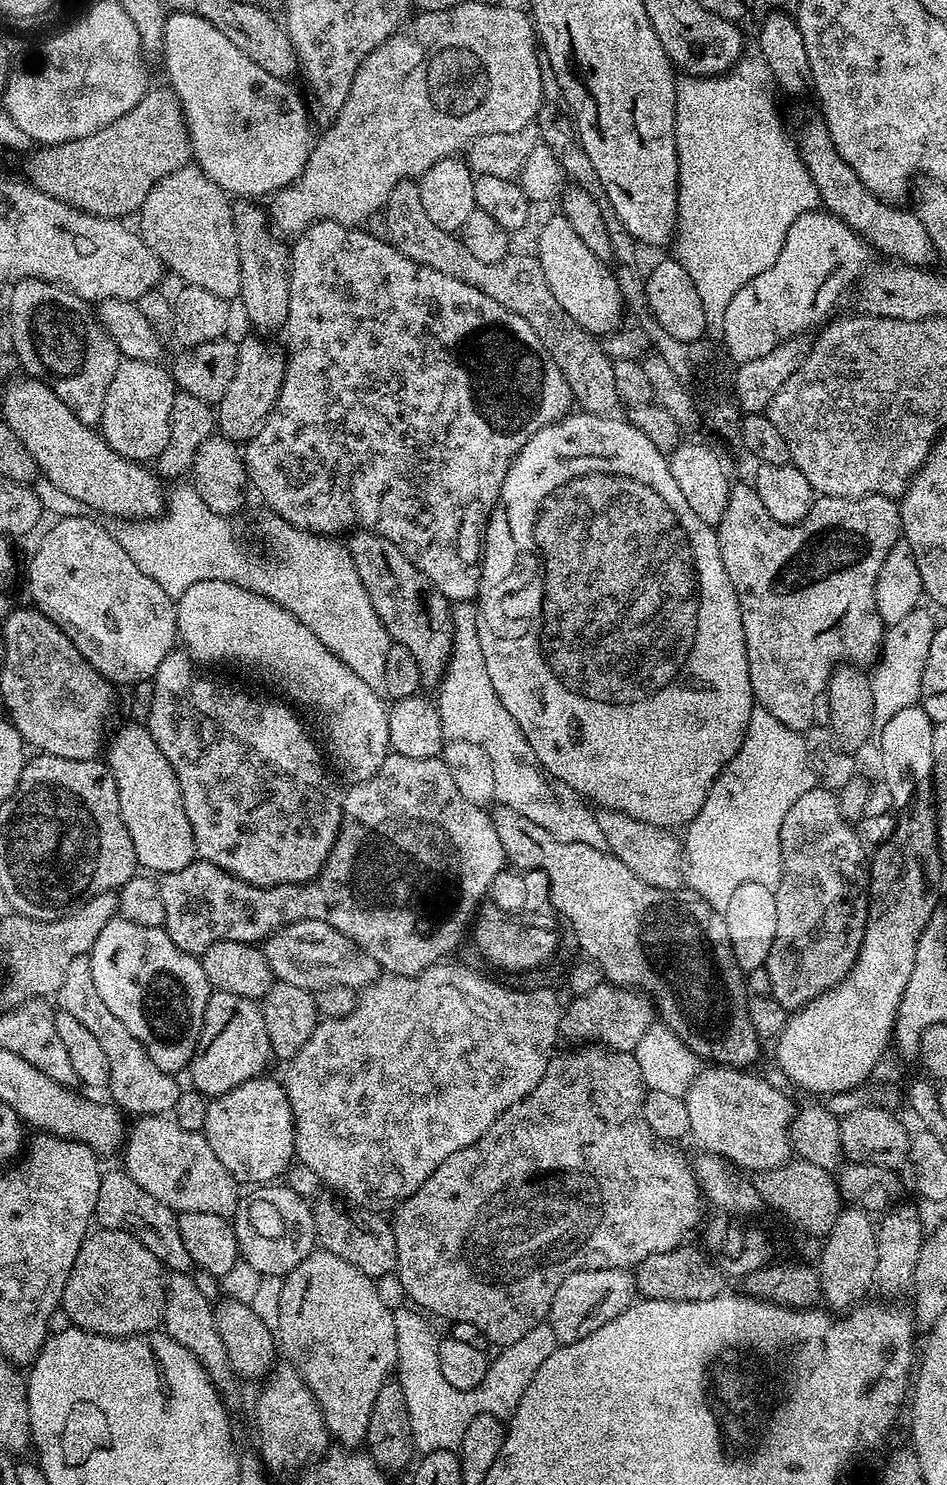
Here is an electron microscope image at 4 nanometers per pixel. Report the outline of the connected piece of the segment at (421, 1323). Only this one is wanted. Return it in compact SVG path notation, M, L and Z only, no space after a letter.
M406 1308L397 1309L393 1316L395 1318L395 1337L398 1338L396 1380L400 1383L405 1398L413 1447L421 1455L434 1453L440 1449L457 1453L461 1448L462 1438L465 1437L467 1427L479 1414L494 1414L501 1418L509 1417L517 1405L523 1403L529 1383L538 1368L542 1366L542 1362L560 1345L552 1326L546 1322L538 1323L518 1342L505 1345L499 1351L501 1353L497 1357L493 1357L488 1365L486 1377L482 1378L482 1382L478 1386L471 1387L470 1390L458 1390L456 1386L447 1382L442 1375L441 1367L438 1366L437 1341L436 1338L433 1338L425 1320L420 1315L406 1310Z

